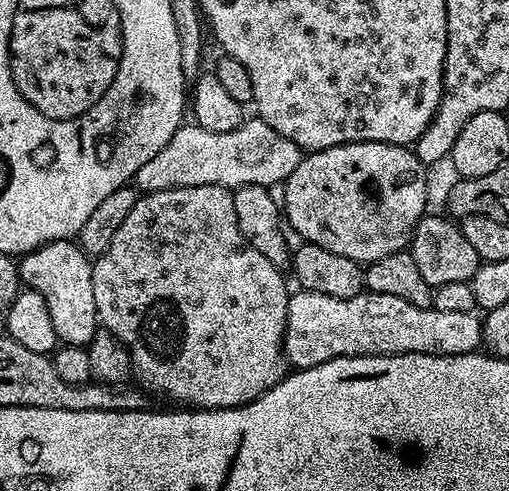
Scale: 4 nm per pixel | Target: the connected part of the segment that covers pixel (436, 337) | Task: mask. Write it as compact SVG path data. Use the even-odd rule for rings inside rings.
M297 291L289 298L289 315L285 326L285 344L283 352L287 358L288 364L294 370L310 369L316 365L327 363L336 357L392 357L395 353L435 353L438 355L448 355L454 357L460 353L475 353L482 348L481 326L482 318L476 312L467 313L465 311L439 311L438 309L420 309L411 303L407 303L407 299L399 299L395 295L383 295L382 293L370 293L363 291L359 295L355 295L351 299L335 299L331 295L323 295L322 293L307 293Z

